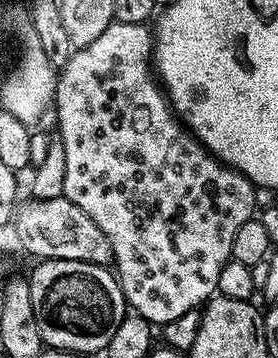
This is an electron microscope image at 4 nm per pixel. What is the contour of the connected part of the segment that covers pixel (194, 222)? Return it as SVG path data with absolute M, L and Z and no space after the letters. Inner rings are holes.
M114 22L90 42L90 46L75 49L72 57L66 62L64 68L59 69L56 78L56 98L54 113L60 123L58 138L66 150L66 178L64 179L63 197L80 206L106 234L112 247L112 261L114 275L120 282L124 292L125 305L131 311L142 314L153 326L163 326L182 317L187 312L196 312L201 306L208 303L217 295L218 274L222 274L222 266L226 266L232 259L232 242L238 226L246 222L257 211L257 189L240 172L235 172L227 164L221 164L212 156L203 144L188 131L180 122L180 117L172 111L168 97L157 77L154 75L154 32L148 24L122 24Z

